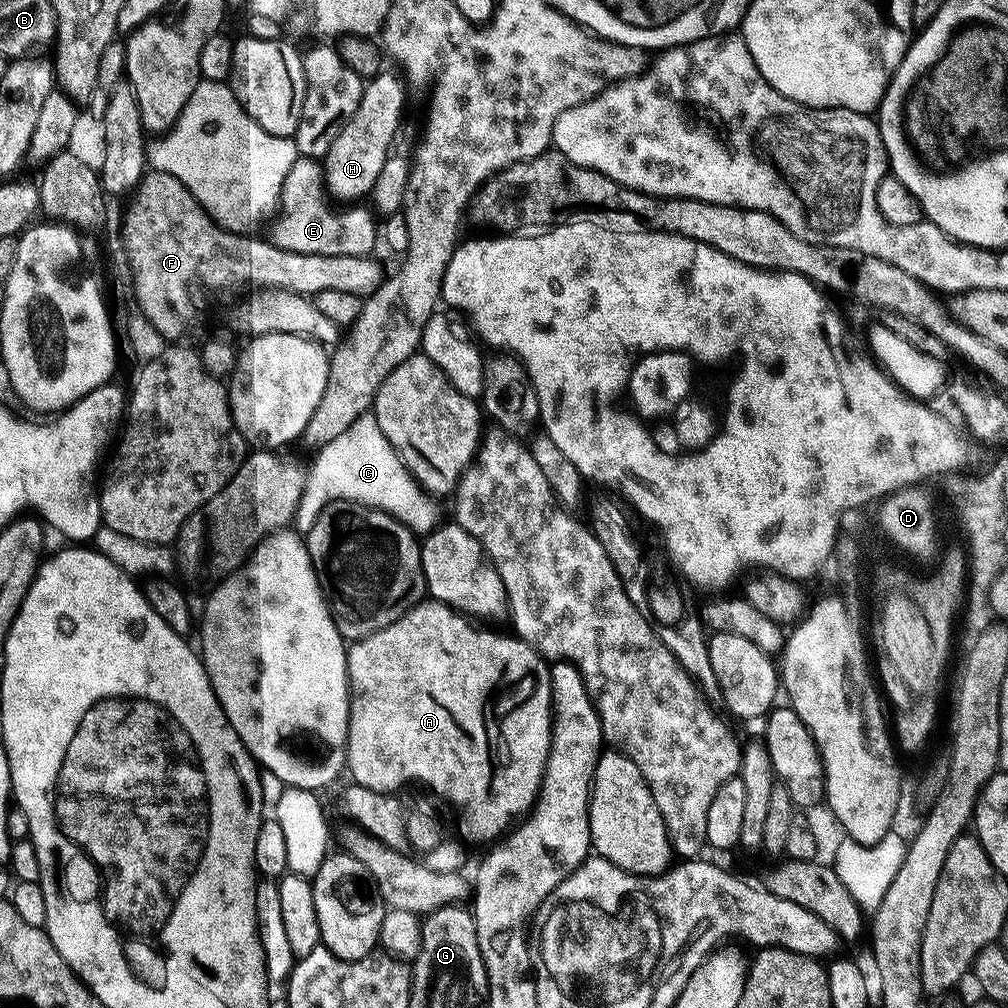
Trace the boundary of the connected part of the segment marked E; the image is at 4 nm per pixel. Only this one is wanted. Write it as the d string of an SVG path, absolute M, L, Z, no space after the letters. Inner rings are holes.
M300 156L286 174L284 193L280 195L282 211L275 219L276 230L270 235L271 243L282 250L315 256L367 256L378 244L378 220L371 211L360 206L348 206L345 212L332 208L328 201L330 189L326 183L321 161Z

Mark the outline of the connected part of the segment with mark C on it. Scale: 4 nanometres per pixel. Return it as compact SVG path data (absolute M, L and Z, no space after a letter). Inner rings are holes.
M375 415L358 417L350 430L338 434L334 442L323 445L317 452L320 453L307 471L308 481L294 517L295 531L308 533L318 514L322 514L332 500L353 500L367 508L389 512L417 534L427 534L441 523L440 508L436 505L439 503L406 470L394 446L390 446L386 434L382 434Z

